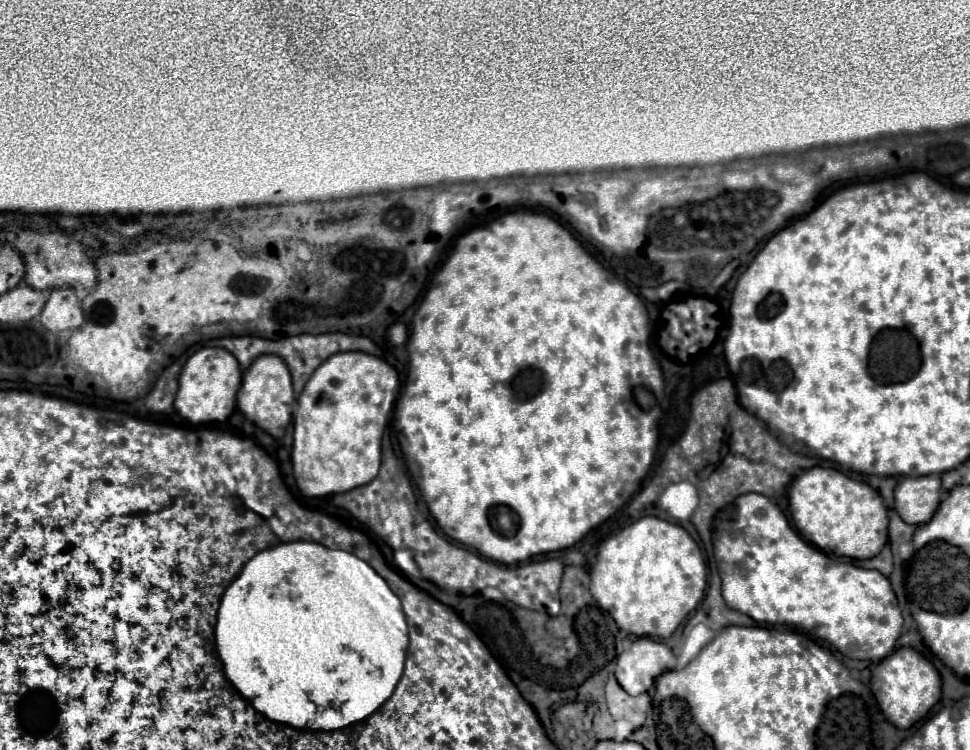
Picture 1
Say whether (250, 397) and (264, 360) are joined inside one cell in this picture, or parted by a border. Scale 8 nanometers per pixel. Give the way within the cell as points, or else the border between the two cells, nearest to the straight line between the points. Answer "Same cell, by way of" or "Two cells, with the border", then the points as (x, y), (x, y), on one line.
Same cell, by way of (253, 394), (252, 380)

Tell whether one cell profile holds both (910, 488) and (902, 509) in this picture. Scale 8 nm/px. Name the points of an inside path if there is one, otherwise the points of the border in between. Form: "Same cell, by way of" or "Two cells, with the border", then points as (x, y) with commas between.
Same cell, by way of (901, 507)

